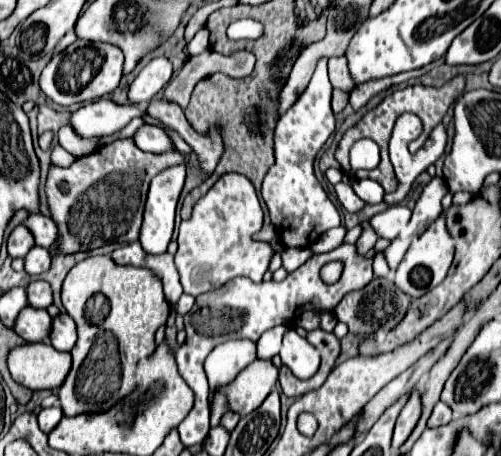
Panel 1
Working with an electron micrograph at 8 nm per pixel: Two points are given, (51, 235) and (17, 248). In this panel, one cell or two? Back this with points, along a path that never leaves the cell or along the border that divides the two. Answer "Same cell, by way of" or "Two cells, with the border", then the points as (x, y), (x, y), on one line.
Two cells, with the border (24, 225), (27, 228), (29, 228), (29, 230), (31, 230), (32, 235), (35, 237), (36, 245)

